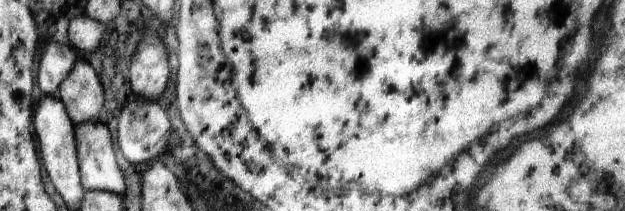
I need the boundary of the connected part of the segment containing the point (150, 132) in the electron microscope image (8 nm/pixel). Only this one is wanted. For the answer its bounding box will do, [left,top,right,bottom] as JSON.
[118,99,170,163]

